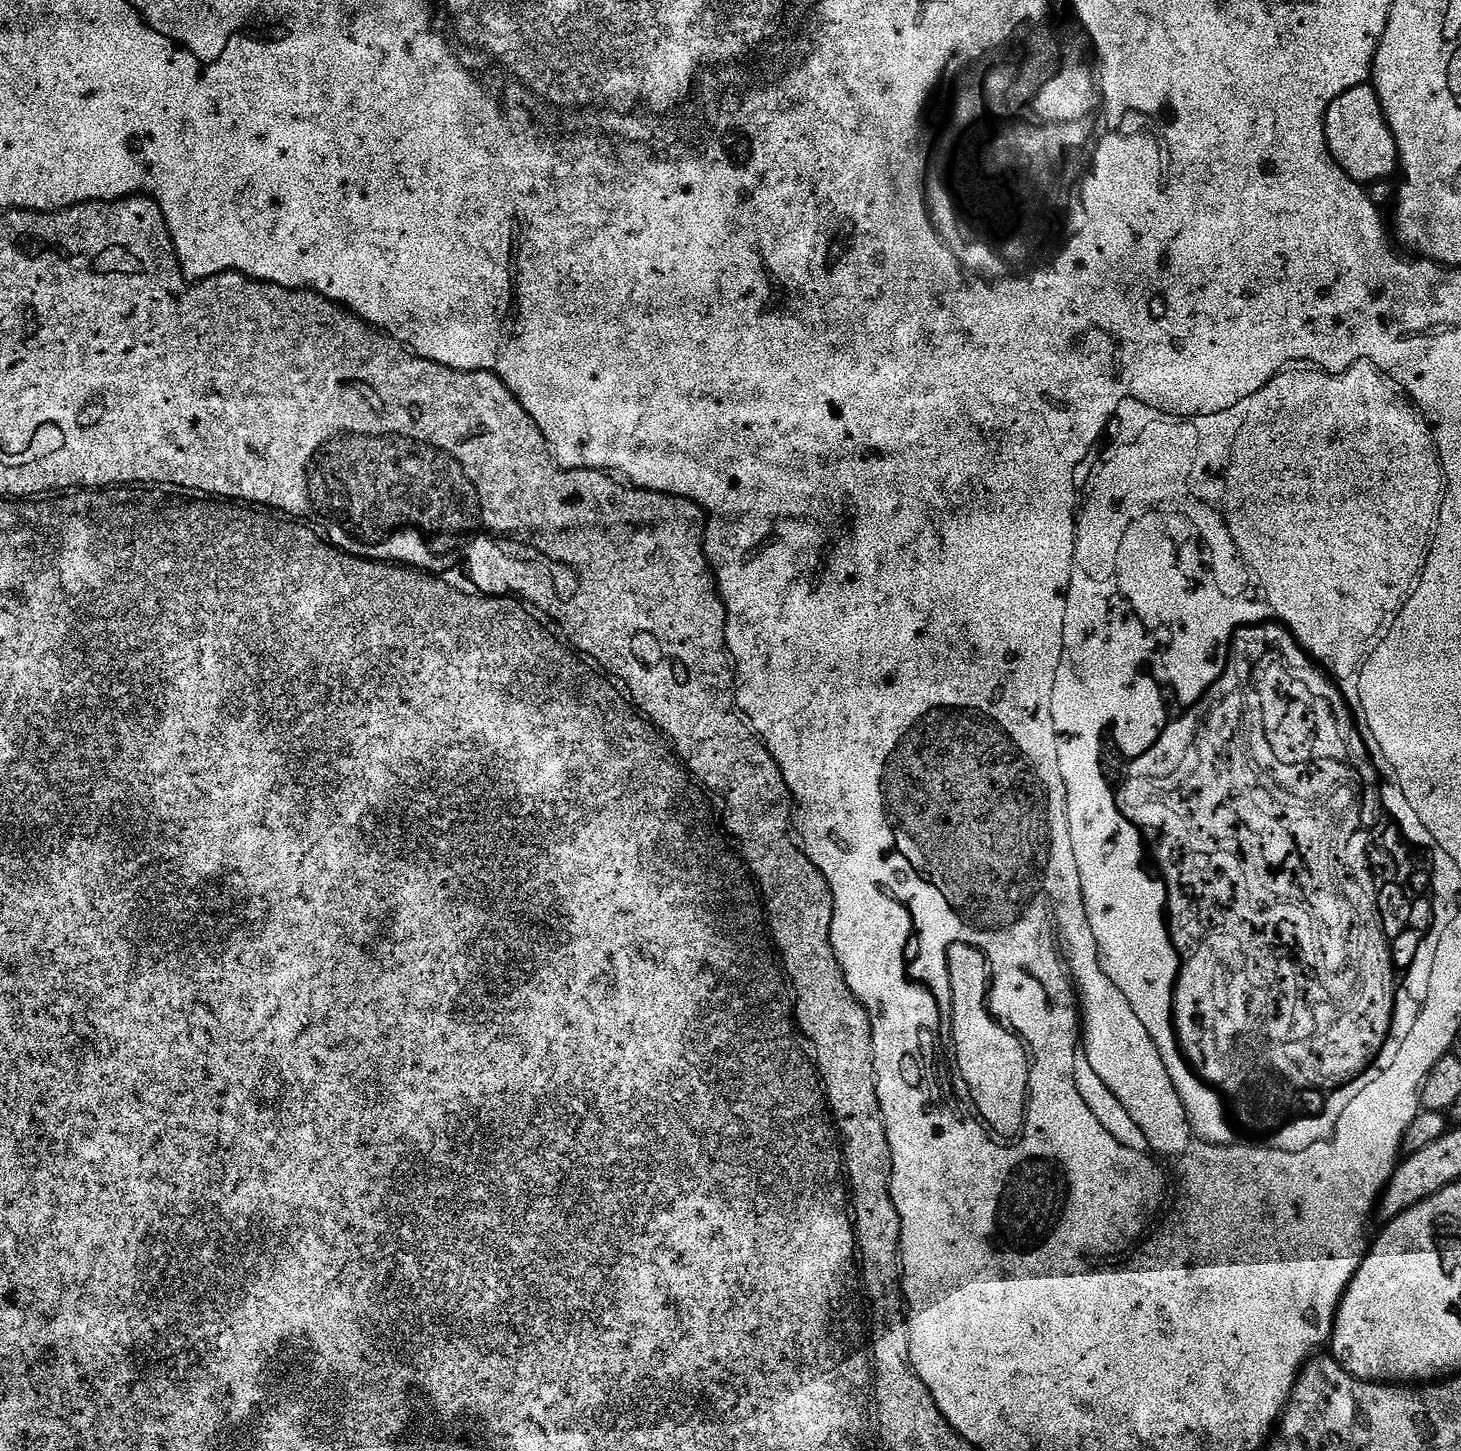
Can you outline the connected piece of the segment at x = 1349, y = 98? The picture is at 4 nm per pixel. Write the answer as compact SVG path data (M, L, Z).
M1371 83L1354 86L1330 102L1324 119L1324 133L1334 162L1338 162L1341 170L1356 183L1371 186L1375 180L1397 171L1396 139Z

